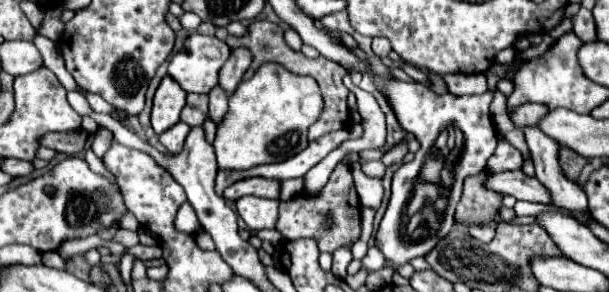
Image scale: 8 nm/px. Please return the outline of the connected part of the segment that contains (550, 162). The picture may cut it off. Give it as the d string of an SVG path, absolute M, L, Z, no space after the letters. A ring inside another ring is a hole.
M538 126L524 128L524 136L536 166L536 178L540 180L542 186L548 188L552 206L570 212L576 222L588 226L590 216L588 216L586 194L578 184L574 184L564 176L558 164L560 146L554 144L554 140L542 136L542 132L538 132Z

